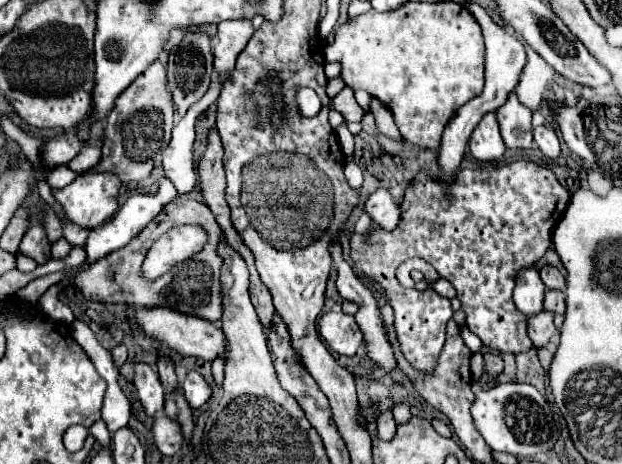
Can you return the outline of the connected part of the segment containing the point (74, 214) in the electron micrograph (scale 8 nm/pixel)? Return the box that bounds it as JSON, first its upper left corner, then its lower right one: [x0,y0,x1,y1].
[52,172,122,228]

